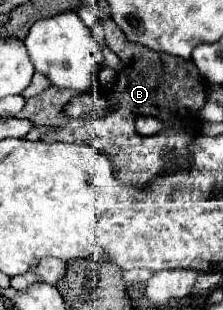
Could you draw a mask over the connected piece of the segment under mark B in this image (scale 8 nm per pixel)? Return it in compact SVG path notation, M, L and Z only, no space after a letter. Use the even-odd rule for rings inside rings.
M105 19L103 29L105 29L107 47L111 51L115 51L125 63L125 69L117 75L115 83L107 87L111 93L119 93L119 95L115 95L115 99L119 99L115 103L117 109L113 109L109 113L111 119L109 119L109 115L105 115L105 117L89 115L83 119L67 119L65 115L61 115L61 109L77 93L59 91L59 89L55 91L55 87L49 87L41 95L27 99L25 109L17 117L31 119L35 123L35 127L39 127L39 125L59 127L57 133L45 135L43 139L45 141L65 141L65 143L89 143L95 151L107 153L111 157L111 161L117 169L117 177L121 181L127 181L133 185L145 185L155 175L159 175L161 171L167 169L165 161L163 161L165 153L175 151L177 157L181 157L179 163L187 165L187 157L189 157L187 143L193 137L193 131L197 125L195 125L195 121L179 121L179 119L193 117L205 105L207 83L193 61L175 59L173 55L165 55L165 53L155 53L147 47L127 41L127 37L115 25L113 19ZM139 115L153 115L153 117L169 119L169 123L173 123L173 127L167 131L161 131L157 135L143 137L133 127L133 119Z

